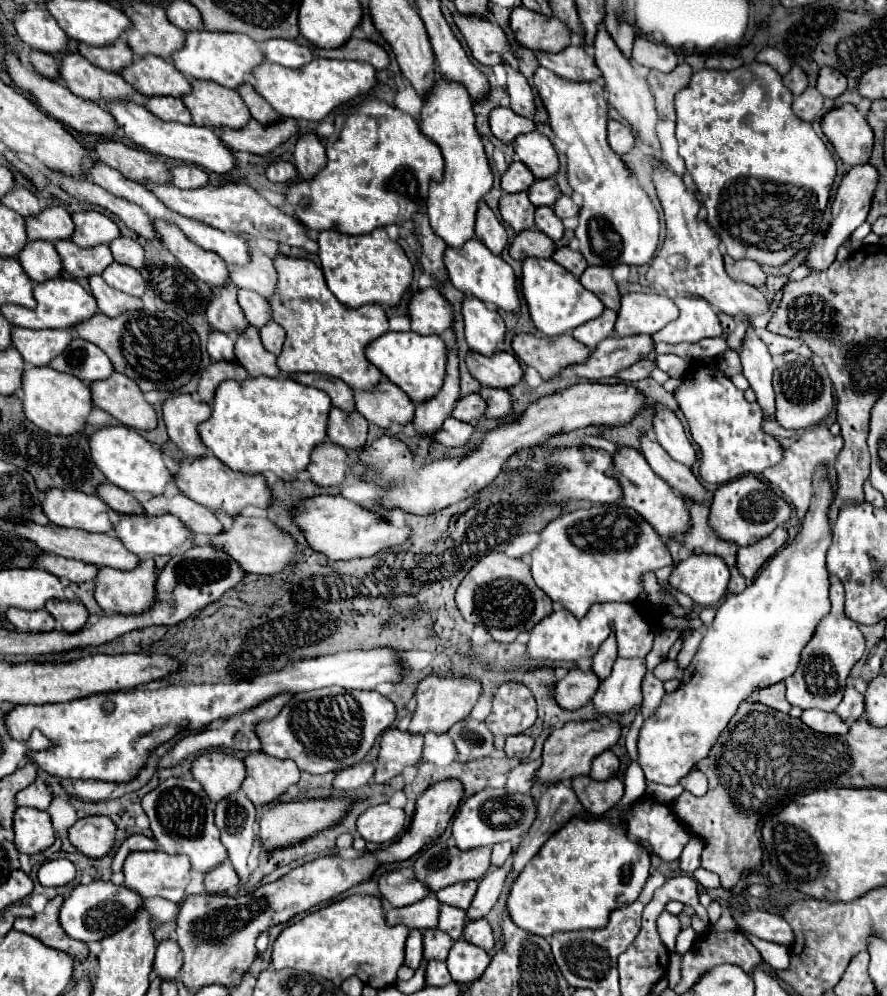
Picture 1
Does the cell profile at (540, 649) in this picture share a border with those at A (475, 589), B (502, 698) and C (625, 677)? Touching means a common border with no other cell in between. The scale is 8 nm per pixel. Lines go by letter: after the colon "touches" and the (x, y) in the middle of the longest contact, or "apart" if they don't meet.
A: touches (541, 619)
B: apart
C: touches (631, 657)

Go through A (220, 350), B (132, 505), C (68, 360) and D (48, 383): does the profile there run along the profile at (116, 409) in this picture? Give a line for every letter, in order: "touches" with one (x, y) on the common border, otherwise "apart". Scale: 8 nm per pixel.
A: apart
B: apart
C: touches (102, 379)
D: touches (91, 395)

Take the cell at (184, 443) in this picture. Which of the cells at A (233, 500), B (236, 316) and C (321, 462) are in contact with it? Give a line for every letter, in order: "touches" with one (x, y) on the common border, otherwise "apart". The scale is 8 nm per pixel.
A: touches (195, 457)
B: apart
C: apart

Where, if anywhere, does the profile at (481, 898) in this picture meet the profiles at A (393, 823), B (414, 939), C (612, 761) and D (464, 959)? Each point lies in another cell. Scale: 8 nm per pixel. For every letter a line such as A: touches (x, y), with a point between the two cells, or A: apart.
A: apart
B: apart
C: apart
D: apart

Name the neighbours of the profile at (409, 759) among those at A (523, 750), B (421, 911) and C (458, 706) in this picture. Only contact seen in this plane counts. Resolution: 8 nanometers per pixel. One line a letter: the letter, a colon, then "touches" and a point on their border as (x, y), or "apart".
A: apart
B: apart
C: touches (414, 734)

